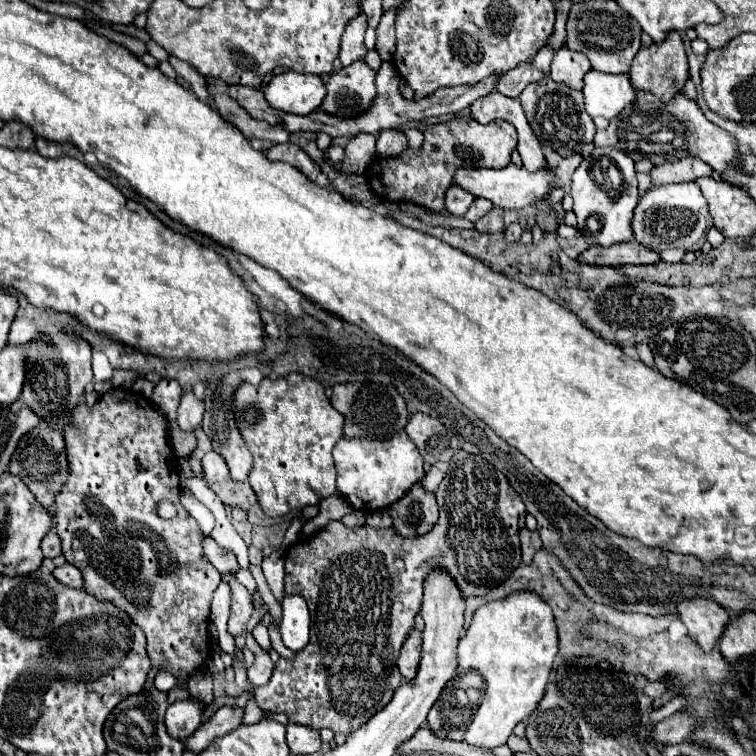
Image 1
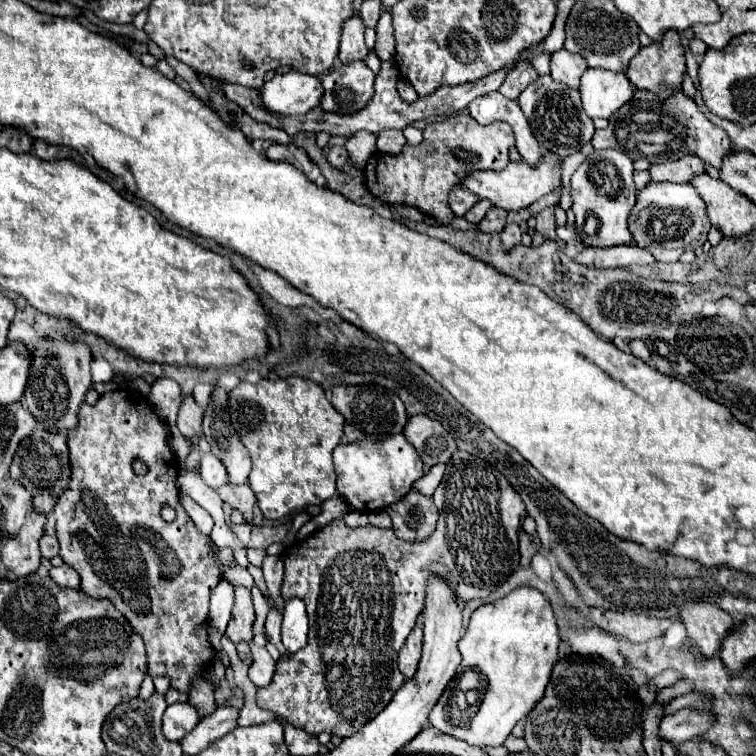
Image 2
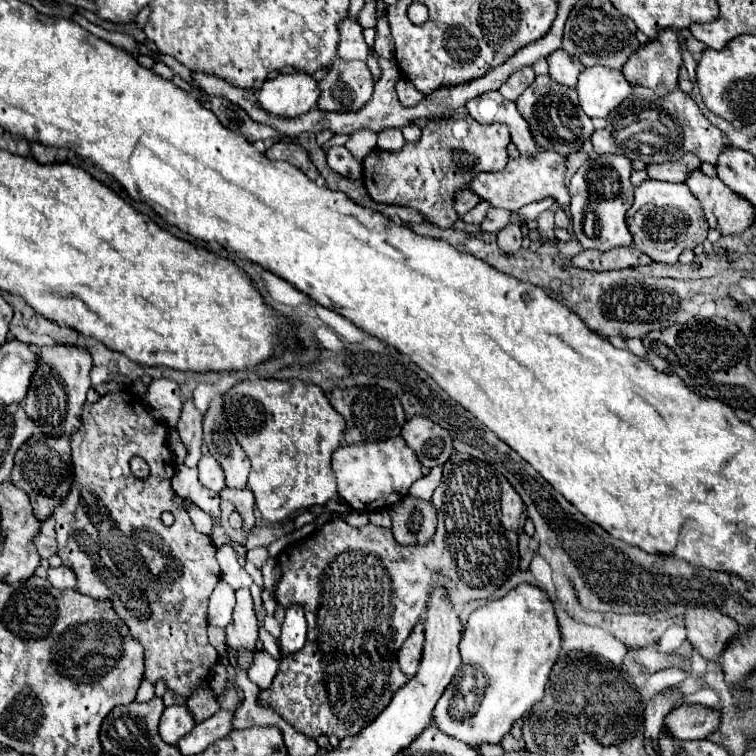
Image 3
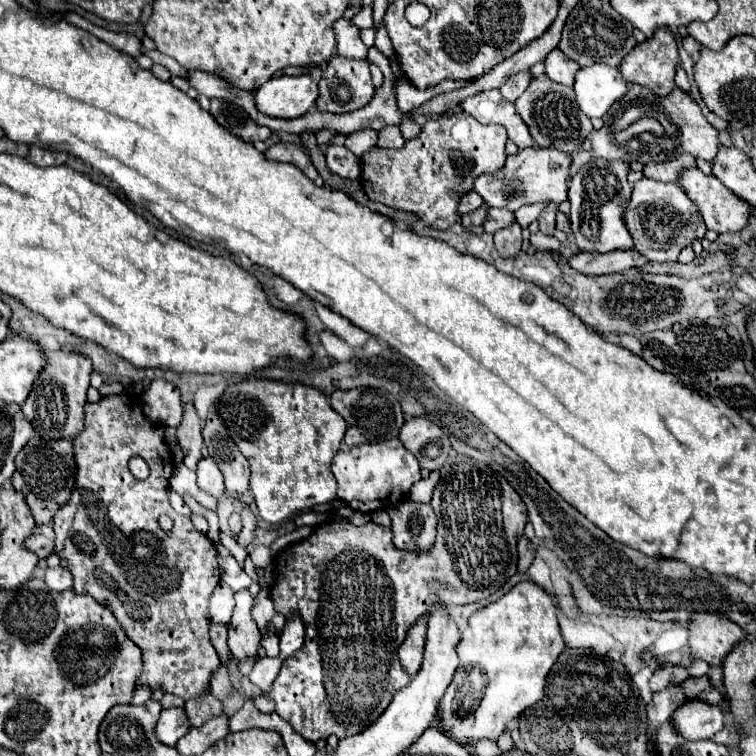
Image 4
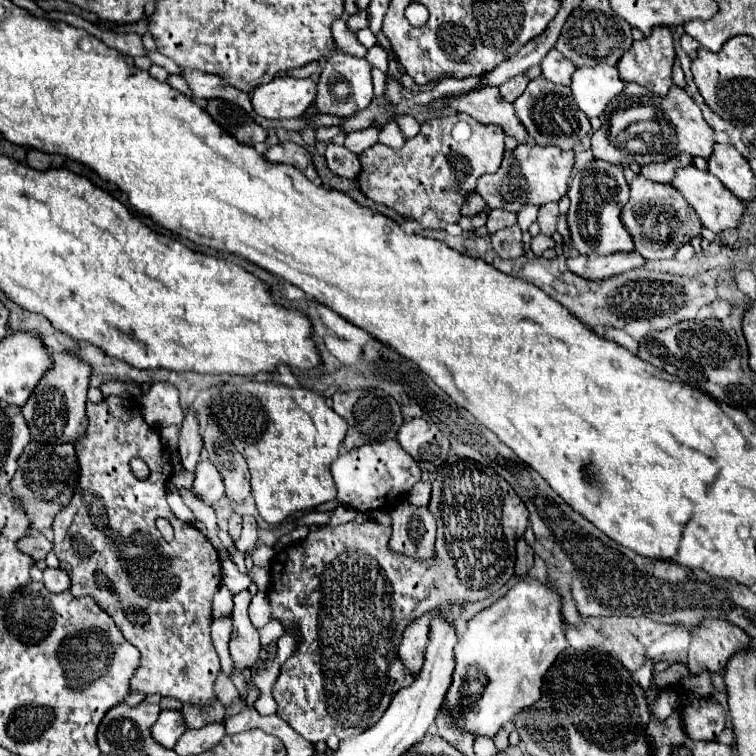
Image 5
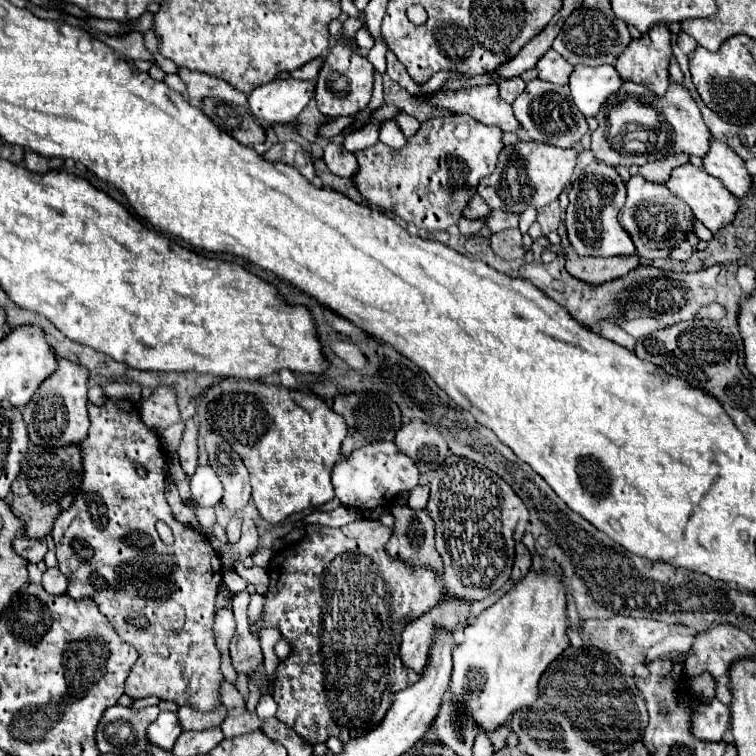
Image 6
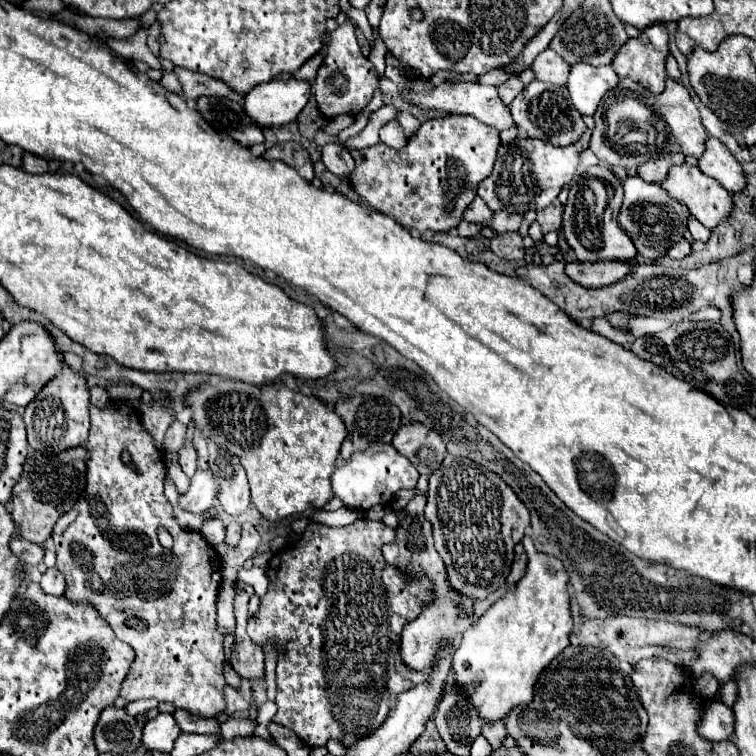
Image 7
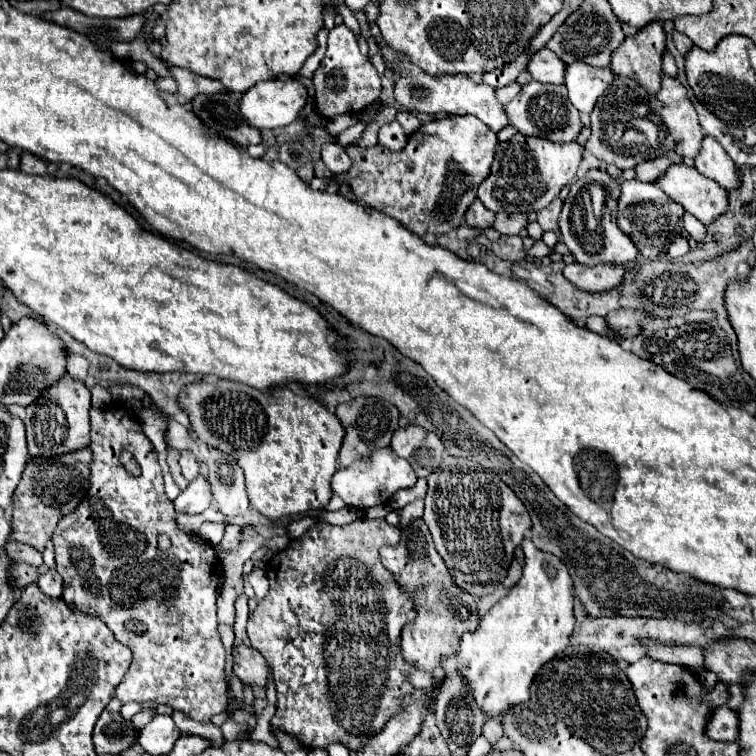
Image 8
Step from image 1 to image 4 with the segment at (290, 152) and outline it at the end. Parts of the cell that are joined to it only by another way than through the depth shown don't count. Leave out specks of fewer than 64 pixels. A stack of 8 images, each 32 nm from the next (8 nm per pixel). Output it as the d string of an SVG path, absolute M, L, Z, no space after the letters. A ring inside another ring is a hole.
M278 142L278 144L274 144L272 148L266 150L266 158L268 158L268 160L276 160L276 162L294 164L294 166L298 166L310 180L314 180L314 178L318 176L316 168L314 168L312 162L310 162L308 150L302 148L302 146L298 146L298 144Z

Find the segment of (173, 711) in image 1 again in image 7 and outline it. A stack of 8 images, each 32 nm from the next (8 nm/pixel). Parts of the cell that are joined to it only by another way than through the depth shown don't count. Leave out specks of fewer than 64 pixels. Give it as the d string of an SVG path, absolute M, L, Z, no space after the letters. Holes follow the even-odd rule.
M158 714L156 720L150 720L144 728L144 744L148 750L170 752L180 732L182 730L178 728L172 714Z

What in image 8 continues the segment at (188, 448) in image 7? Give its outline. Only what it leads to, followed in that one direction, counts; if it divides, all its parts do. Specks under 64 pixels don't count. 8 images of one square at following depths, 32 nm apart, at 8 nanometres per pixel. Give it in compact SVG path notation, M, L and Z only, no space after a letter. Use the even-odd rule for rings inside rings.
M182 450L182 456L180 456L180 466L182 466L182 474L188 478L188 480L194 480L196 474L198 474L198 462L196 462L196 456L188 450Z

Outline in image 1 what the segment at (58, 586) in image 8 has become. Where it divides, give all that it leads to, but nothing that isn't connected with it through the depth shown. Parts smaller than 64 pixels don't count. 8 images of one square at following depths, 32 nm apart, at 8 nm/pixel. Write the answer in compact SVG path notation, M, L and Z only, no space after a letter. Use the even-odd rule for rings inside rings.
M64 564L64 566L56 568L52 574L54 574L62 584L68 584L70 588L84 588L82 572L80 572L76 566L72 566L72 564Z

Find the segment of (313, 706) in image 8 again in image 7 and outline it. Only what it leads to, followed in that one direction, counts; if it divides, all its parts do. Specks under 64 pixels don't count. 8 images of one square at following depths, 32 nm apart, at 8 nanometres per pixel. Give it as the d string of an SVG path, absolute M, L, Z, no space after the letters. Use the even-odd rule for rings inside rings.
M367 518L357 519L356 522L342 526L342 528L330 528L324 524L316 524L310 522L308 528L304 530L302 538L288 544L286 548L282 548L280 552L276 552L266 568L266 574L270 578L270 586L266 596L262 598L262 606L260 612L248 622L248 634L252 636L252 640L256 640L258 646L264 646L264 640L268 634L274 634L274 650L278 646L284 646L284 654L278 654L278 664L276 664L276 704L278 704L278 712L274 716L274 720L278 724L284 724L286 728L292 728L310 748L314 746L322 746L326 744L330 738L340 740L344 746L346 744L354 744L356 740L364 738L364 734L368 736L368 732L374 732L376 728L380 728L380 724L386 720L390 708L396 702L396 694L404 692L420 682L424 682L428 678L428 674L416 672L412 668L408 668L402 660L400 660L400 632L404 628L404 624L412 622L418 618L418 614L424 610L424 606L430 602L430 580L428 578L416 578L414 582L410 582L402 570L394 570L382 556L382 546L394 541L396 530L390 528L382 522L374 522Z

